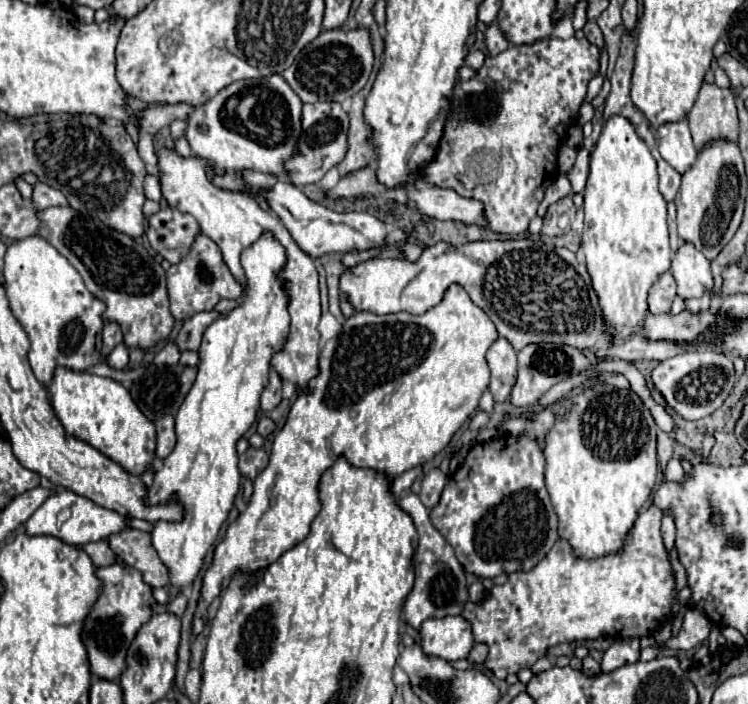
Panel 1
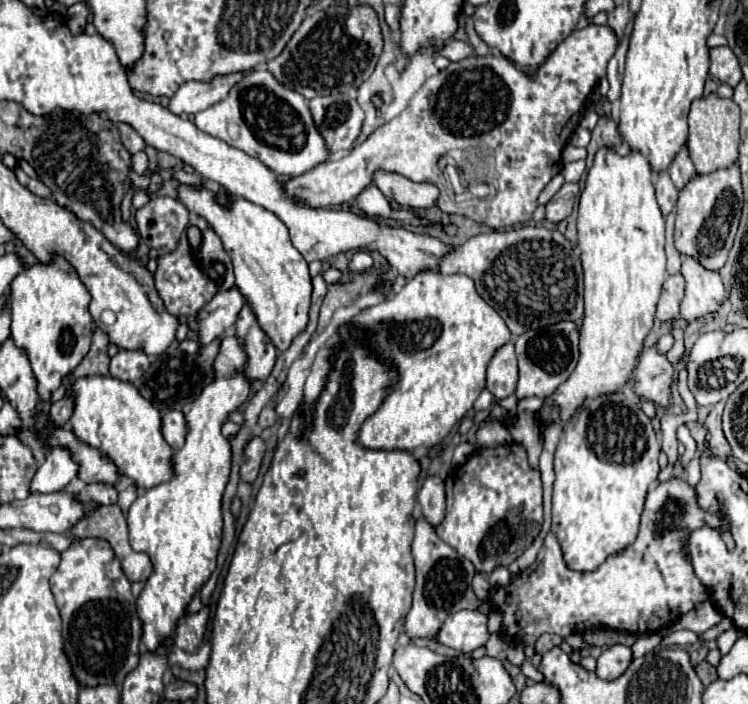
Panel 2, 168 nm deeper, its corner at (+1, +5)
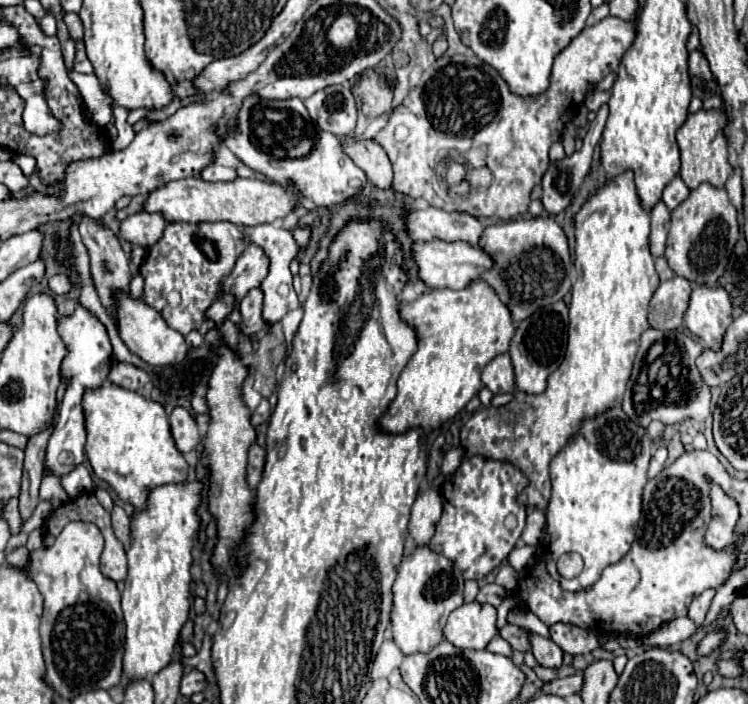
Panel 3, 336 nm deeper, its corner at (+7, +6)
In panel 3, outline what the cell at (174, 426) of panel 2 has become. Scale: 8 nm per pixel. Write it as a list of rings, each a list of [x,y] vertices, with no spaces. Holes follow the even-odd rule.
[[[176,407],[170,415],[170,429],[172,429],[172,437],[176,441],[176,447],[182,451],[182,453],[188,453],[192,449],[198,447],[200,443],[200,433],[198,433],[198,425],[194,421],[194,417],[182,409],[182,407]]]

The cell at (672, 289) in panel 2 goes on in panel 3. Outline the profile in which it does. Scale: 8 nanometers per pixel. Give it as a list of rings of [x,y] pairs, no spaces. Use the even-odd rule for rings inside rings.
[[[672,277],[670,281],[660,283],[656,289],[648,321],[654,329],[678,329],[684,323],[684,313],[688,309],[692,285],[684,277]]]

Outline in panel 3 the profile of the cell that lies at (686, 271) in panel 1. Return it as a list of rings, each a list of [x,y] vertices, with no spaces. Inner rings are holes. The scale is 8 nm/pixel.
[[[694,285],[684,325],[704,341],[706,349],[722,349],[722,339],[730,323],[732,303],[726,289]]]

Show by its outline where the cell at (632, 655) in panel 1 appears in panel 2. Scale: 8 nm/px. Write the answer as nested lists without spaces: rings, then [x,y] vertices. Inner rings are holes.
[[[614,644],[600,654],[596,674],[604,680],[614,680],[628,668],[630,662],[632,662],[632,650],[628,646]]]

